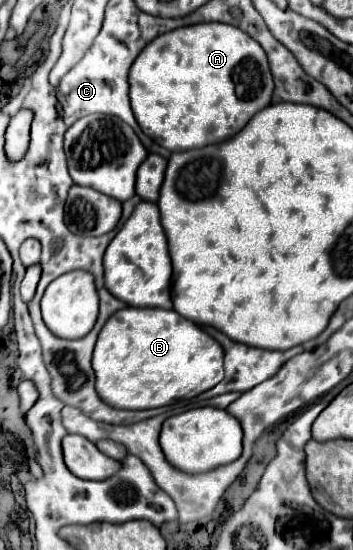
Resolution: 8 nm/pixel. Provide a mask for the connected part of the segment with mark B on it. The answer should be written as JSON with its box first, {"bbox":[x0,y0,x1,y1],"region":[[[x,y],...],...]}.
{"bbox":[93,307,223,409],"region":[[[123,307],[109,317],[101,329],[95,351],[93,351],[93,371],[97,377],[97,395],[115,409],[155,409],[171,405],[179,399],[191,399],[223,379],[223,347],[209,337],[193,321],[183,319],[173,309],[135,309]]]}

